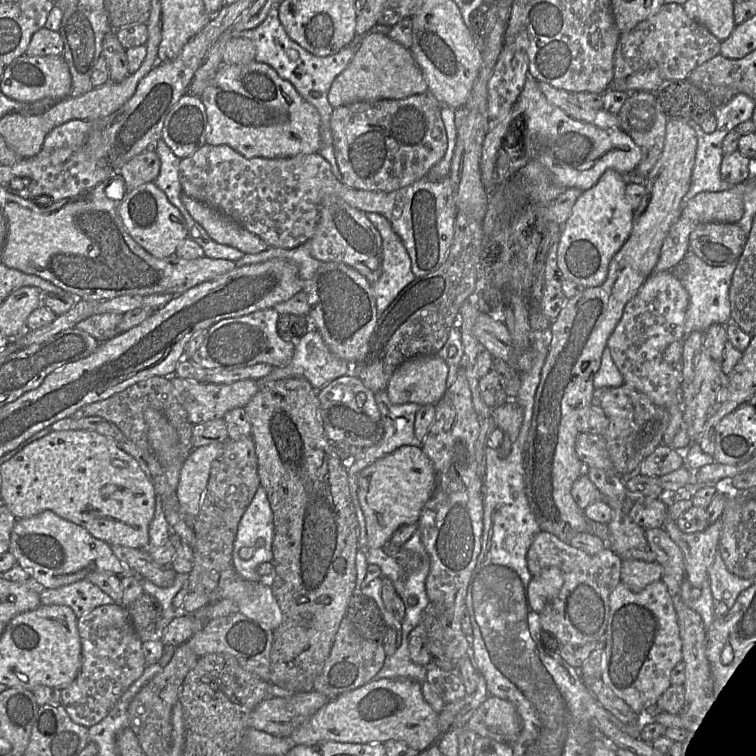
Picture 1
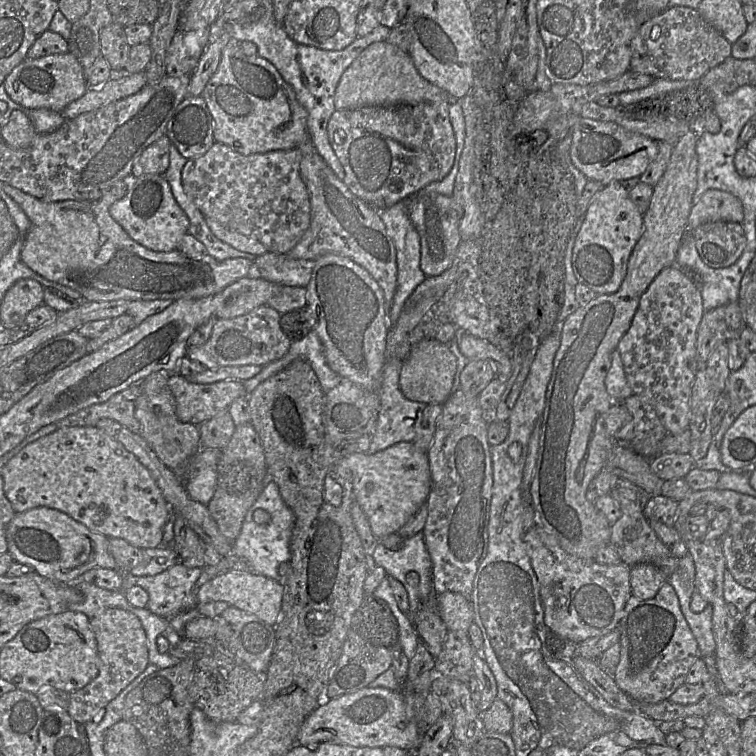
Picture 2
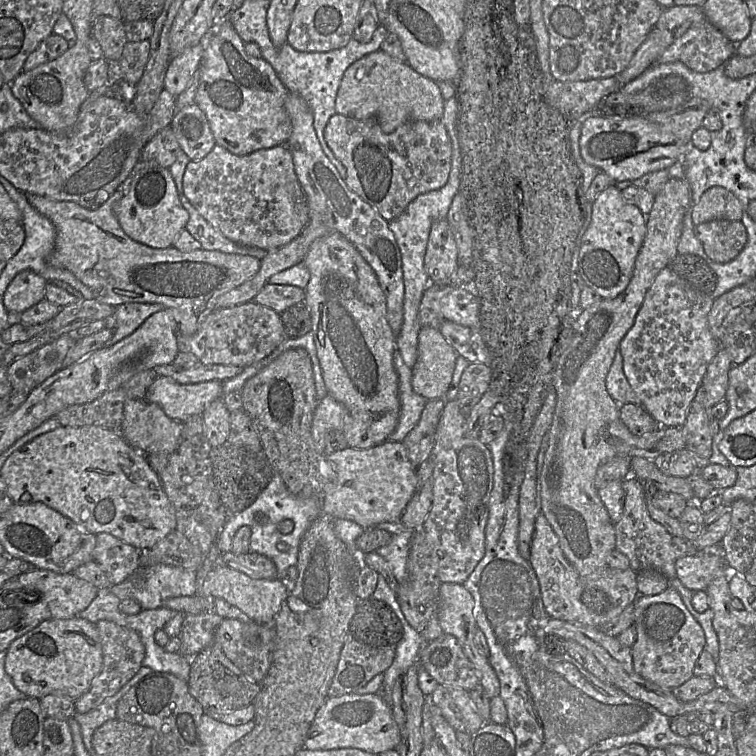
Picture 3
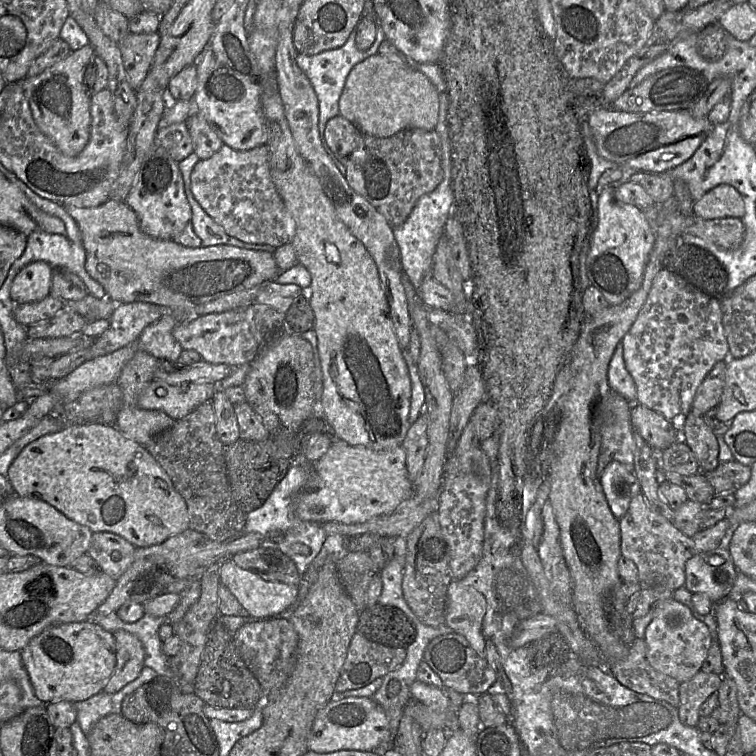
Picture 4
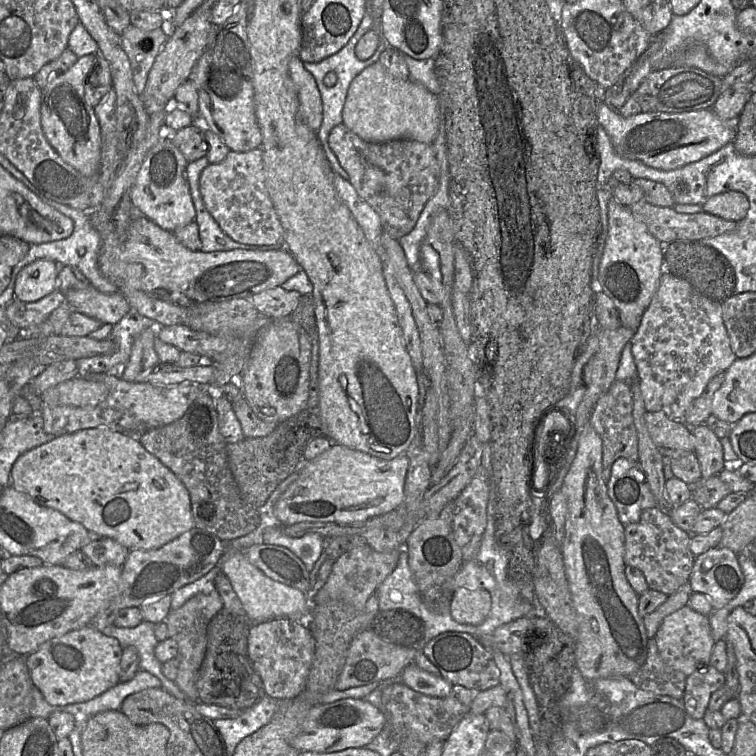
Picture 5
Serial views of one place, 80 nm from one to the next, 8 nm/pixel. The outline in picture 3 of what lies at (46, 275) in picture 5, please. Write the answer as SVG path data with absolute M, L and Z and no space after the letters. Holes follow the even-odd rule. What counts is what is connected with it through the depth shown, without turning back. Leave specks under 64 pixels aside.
M32 270L19 272L9 283L3 297L4 306L12 317L43 300L46 283Z

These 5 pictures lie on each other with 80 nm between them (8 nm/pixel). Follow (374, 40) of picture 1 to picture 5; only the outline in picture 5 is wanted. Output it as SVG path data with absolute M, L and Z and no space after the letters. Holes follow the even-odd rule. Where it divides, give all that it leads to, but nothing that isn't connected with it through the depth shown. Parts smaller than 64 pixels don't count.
M377 62L366 67L351 82L342 111L342 122L371 143L409 139L433 144L439 129L438 98L412 79L395 78Z

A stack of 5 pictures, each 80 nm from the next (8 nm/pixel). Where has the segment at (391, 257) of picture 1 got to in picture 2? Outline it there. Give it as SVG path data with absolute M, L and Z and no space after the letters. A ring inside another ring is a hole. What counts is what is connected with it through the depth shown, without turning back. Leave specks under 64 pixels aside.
M401 200L397 204L391 207L387 207L386 209L376 210L378 210L378 215L385 225L386 232L396 249L397 287L392 302L387 305L388 320L391 327L397 322L406 299L411 295L413 290L426 278L426 276L423 274L419 267L420 238L409 218L407 200Z

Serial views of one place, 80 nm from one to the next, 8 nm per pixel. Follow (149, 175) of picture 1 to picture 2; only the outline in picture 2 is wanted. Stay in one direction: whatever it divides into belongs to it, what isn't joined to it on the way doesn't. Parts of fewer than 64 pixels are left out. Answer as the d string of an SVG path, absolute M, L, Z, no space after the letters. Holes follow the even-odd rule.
M164 135L147 147L134 163L130 177L138 178L147 174L163 175L170 164L171 144L170 139Z

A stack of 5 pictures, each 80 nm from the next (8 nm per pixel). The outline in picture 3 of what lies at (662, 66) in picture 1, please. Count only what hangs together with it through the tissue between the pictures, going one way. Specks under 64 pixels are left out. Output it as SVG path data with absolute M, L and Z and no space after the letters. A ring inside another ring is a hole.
M707 19L694 22L657 58L655 64L683 62L698 73L723 65L735 54L734 43Z

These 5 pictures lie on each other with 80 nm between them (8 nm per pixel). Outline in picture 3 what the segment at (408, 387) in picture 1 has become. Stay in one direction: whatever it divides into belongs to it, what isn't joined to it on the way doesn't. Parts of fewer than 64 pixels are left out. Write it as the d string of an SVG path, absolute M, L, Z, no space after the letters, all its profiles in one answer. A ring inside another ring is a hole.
M421 328L418 356L412 368L413 391L428 401L450 397L456 357L438 329Z

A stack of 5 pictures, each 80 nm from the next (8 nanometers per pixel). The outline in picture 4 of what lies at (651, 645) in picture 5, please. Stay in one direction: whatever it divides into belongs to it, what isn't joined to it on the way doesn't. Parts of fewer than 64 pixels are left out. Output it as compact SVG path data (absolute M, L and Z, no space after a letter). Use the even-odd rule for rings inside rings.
M644 637L636 638L630 653L607 670L625 687L679 707L678 681L655 670L646 657Z

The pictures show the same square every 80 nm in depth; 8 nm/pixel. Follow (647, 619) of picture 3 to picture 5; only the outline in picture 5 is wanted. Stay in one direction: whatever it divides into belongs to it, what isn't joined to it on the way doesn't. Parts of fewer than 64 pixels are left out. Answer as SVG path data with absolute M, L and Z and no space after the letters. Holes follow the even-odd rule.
M688 605L664 618L654 640L663 661L675 670L683 672L686 676L709 665L715 644L708 616L694 611Z

